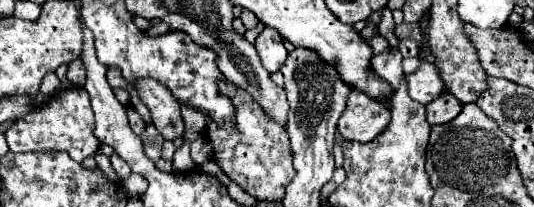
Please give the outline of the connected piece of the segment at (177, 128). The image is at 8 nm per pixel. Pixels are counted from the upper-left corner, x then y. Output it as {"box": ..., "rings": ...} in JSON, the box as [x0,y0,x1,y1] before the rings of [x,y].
{"box":[138,80,184,140],"rings":[[[138,80],[138,96],[148,106],[152,122],[164,140],[176,140],[184,134],[184,120],[180,116],[180,104],[176,98],[156,80]]]}

